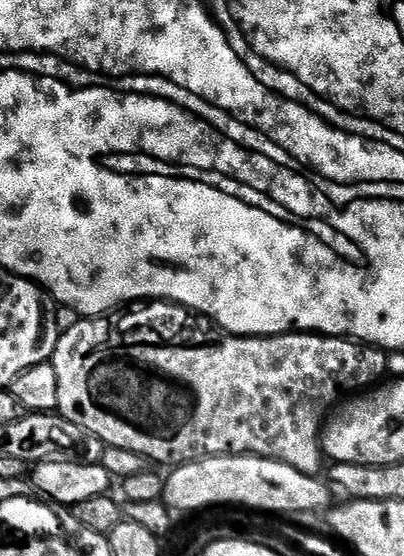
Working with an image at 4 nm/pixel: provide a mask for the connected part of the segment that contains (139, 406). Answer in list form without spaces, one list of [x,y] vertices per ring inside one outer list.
[[[82,318],[72,329],[61,333],[52,363],[58,383],[57,411],[65,420],[85,424],[87,429],[96,433],[103,445],[132,450],[136,454],[145,456],[147,461],[155,465],[170,464],[169,466],[189,464],[191,460],[204,456],[244,456],[247,454],[266,456],[269,460],[279,460],[300,470],[305,476],[318,476],[321,473],[322,460],[324,461],[322,450],[324,425],[328,419],[328,413],[343,399],[342,392],[353,393],[355,390],[369,389],[377,385],[385,377],[382,375],[387,375],[388,372],[388,356],[383,349],[340,336],[307,334],[295,330],[287,332],[283,340],[261,340],[259,336],[255,340],[250,340],[246,336],[237,336],[235,340],[230,340],[230,344],[222,344],[222,348],[198,348],[198,352],[182,352],[169,346],[122,346],[119,336],[112,334],[106,318]]]

